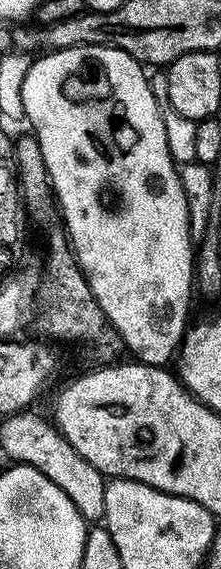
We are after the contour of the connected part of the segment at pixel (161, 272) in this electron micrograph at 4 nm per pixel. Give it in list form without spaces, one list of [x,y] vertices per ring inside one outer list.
[[[82,46],[48,50],[37,55],[29,63],[26,82],[22,82],[22,106],[27,123],[32,123],[31,131],[38,146],[42,146],[42,158],[46,162],[48,179],[52,181],[55,203],[58,208],[60,204],[60,212],[64,215],[63,227],[70,241],[72,255],[76,257],[76,262],[80,265],[80,271],[84,273],[94,298],[98,298],[102,314],[106,314],[109,324],[119,334],[123,347],[129,348],[139,363],[167,365],[167,360],[177,355],[184,333],[190,324],[188,307],[192,304],[192,292],[194,296],[194,237],[188,221],[186,194],[182,190],[178,165],[172,159],[170,146],[166,146],[166,126],[162,122],[160,107],[152,93],[149,73],[137,60],[132,60],[130,54],[117,48]]]

